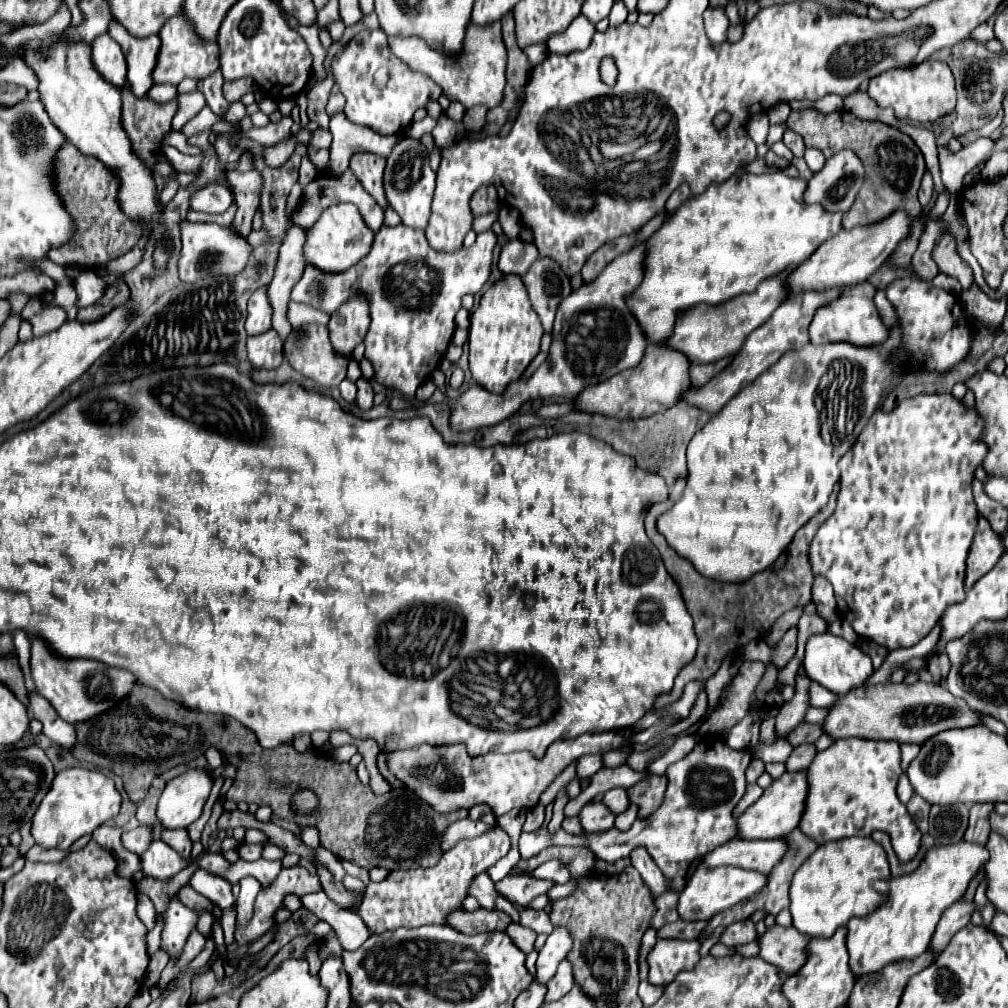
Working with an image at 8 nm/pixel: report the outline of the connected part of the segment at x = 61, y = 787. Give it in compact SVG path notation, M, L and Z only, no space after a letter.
M81 767L63 769L55 775L51 789L43 797L37 813L33 815L33 827L31 833L35 837L35 843L41 843L43 847L57 847L57 849L69 849L79 837L93 833L99 825L113 819L121 809L121 793L117 791L111 777L89 771Z

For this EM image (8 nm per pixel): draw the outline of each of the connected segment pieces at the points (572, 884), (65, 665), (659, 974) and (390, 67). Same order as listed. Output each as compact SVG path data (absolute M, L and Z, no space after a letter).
M572 879L571 881L565 884L553 886L547 892L547 895L549 895L551 902L553 902L556 901L557 899L570 895L571 892L573 892L573 890L576 888L576 886L577 886L577 882L574 879Z
M33 637L31 643L31 677L35 681L35 689L43 695L63 717L67 723L77 723L91 719L97 713L103 713L117 701L125 699L131 693L131 685L135 677L125 669L111 669L109 665L101 665L101 661L77 659L77 661L61 661L61 657L53 657L49 649L45 649L45 641L37 641Z
M657 939L647 955L649 981L653 985L671 983L683 969L693 969L699 961L699 941L665 941Z
M365 29L351 41L341 45L339 53L331 61L331 73L339 91L345 95L345 115L351 123L367 123L369 129L389 135L405 131L411 125L413 113L419 107L427 107L429 101L437 101L441 87L429 81L427 75L415 73L391 55L387 35L379 29Z

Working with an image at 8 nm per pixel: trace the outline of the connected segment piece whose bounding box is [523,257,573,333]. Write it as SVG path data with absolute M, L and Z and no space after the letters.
M539 257L523 275L523 283L529 291L529 299L543 323L545 333L551 333L557 305L573 291L571 279L559 269L553 259Z

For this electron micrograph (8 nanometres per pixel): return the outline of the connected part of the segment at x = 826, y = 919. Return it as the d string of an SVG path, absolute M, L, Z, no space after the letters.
M847 837L821 845L793 877L789 891L793 927L809 937L831 937L849 919L865 917L885 901L885 895L873 889L873 881L889 877L887 855L871 837Z

